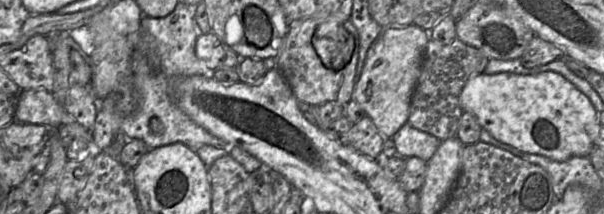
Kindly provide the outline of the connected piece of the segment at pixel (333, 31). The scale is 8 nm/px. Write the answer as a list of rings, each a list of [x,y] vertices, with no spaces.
[[[323,22],[315,29],[312,45],[327,68],[341,70],[351,59],[354,50],[354,37],[344,28],[343,22]]]

